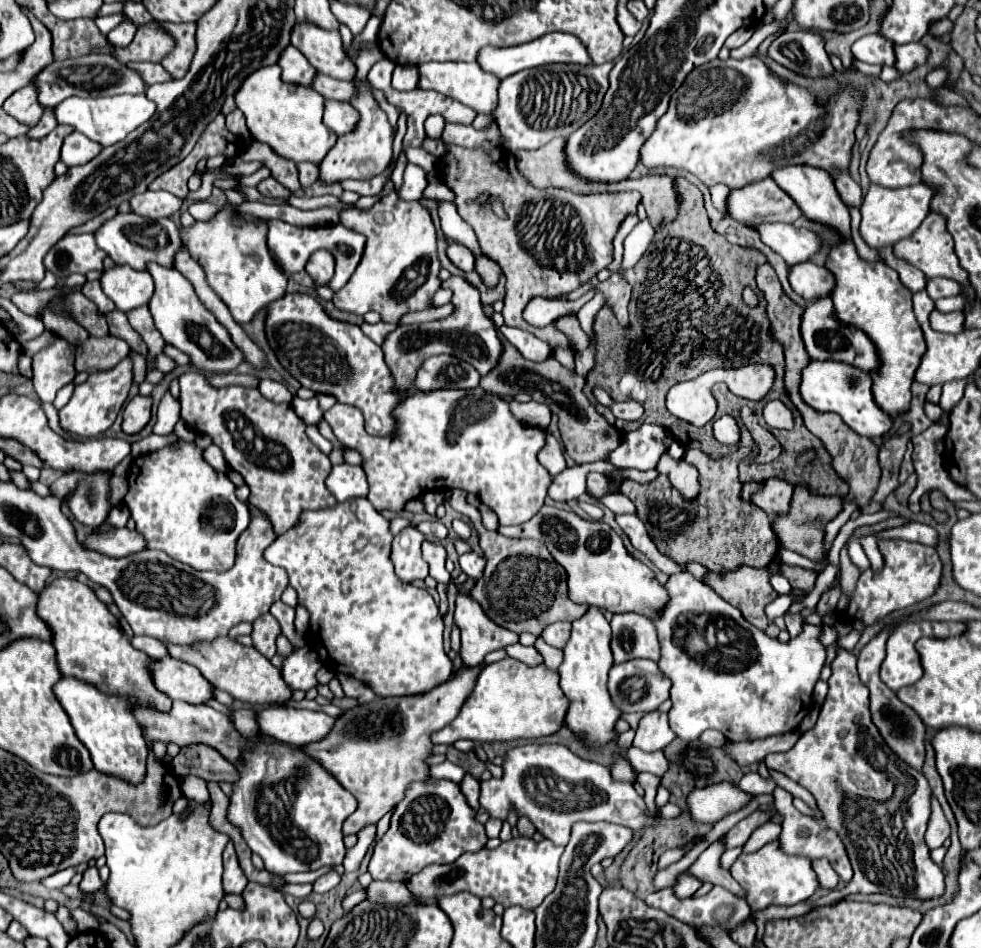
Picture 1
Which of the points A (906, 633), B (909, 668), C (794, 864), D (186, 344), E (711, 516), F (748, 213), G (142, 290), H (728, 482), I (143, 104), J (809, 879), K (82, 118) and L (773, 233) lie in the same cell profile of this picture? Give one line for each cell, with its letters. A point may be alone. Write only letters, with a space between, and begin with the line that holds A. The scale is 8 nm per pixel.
A B
C J
D
E H
F
G
I K
L

